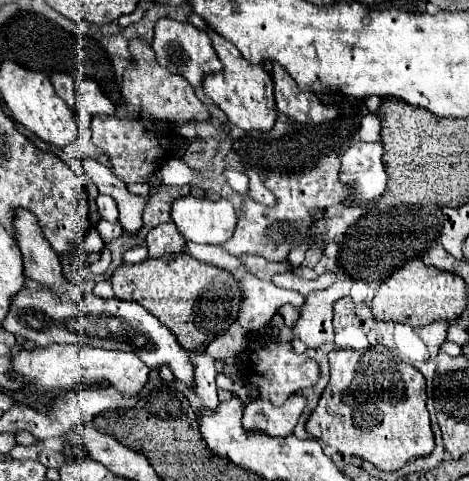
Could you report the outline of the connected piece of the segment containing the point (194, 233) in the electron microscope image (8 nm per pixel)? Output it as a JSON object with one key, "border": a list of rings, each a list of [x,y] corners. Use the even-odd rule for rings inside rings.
{"border":[[[176,198],[170,202],[170,218],[186,240],[198,244],[224,244],[236,228],[236,210],[226,198]]]}

